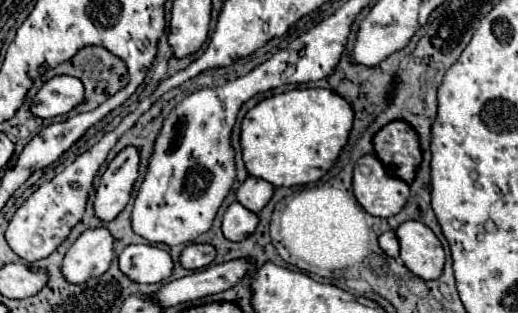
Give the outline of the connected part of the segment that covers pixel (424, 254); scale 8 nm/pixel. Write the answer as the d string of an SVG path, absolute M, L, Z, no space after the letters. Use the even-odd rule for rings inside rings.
M406 221L396 229L400 241L400 259L422 279L438 279L444 271L446 253L440 239L420 221Z

